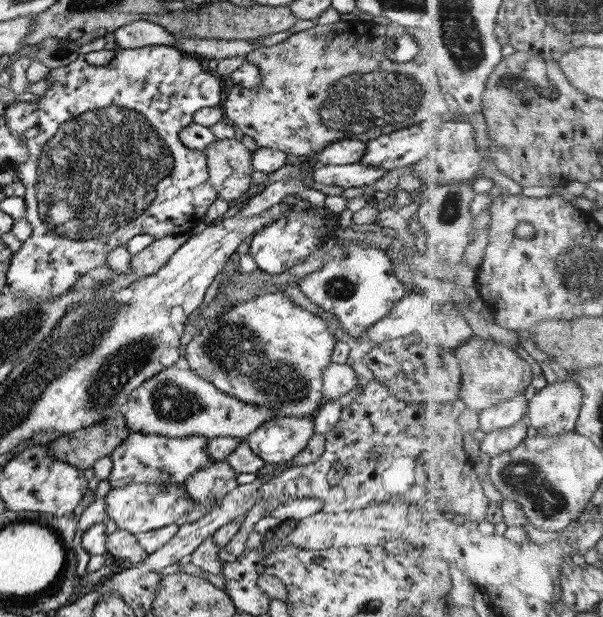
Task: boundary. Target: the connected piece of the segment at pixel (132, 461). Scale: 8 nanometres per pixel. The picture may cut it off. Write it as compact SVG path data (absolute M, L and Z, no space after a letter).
M131 432L108 455L112 467L106 480L110 488L123 488L126 484L153 483L169 488L170 484L181 488L183 496L189 500L185 492L184 480L195 470L205 468L212 462L206 454L206 437L164 437L159 434L143 434Z

